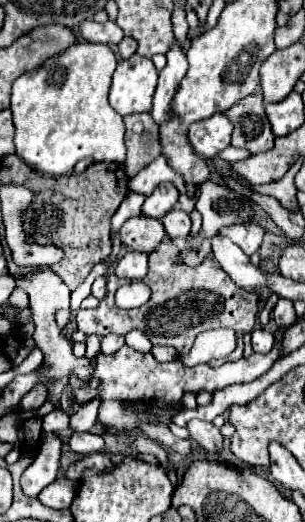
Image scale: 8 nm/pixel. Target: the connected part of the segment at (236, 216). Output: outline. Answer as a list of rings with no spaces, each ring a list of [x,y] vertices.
[[[204,181],[198,191],[196,211],[202,215],[202,229],[198,237],[192,239],[190,249],[200,247],[202,239],[212,239],[222,227],[254,221],[256,203],[248,197],[242,197],[228,185]]]

